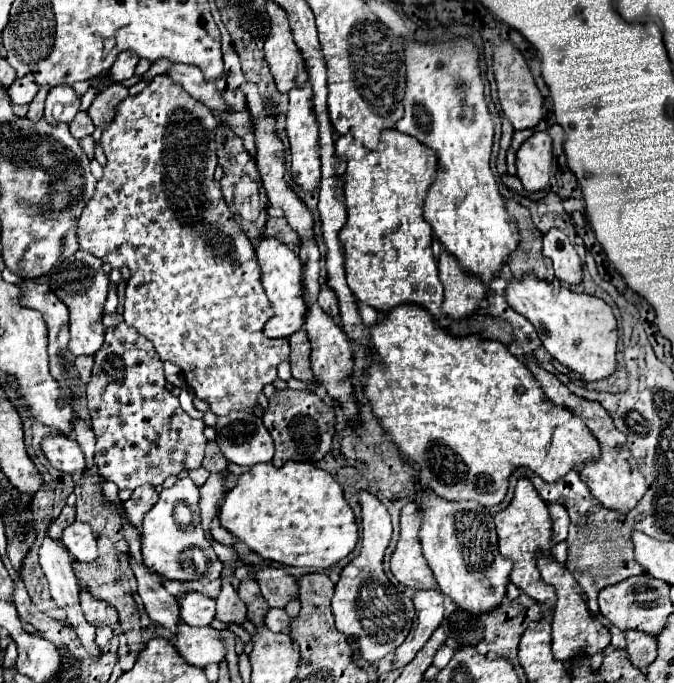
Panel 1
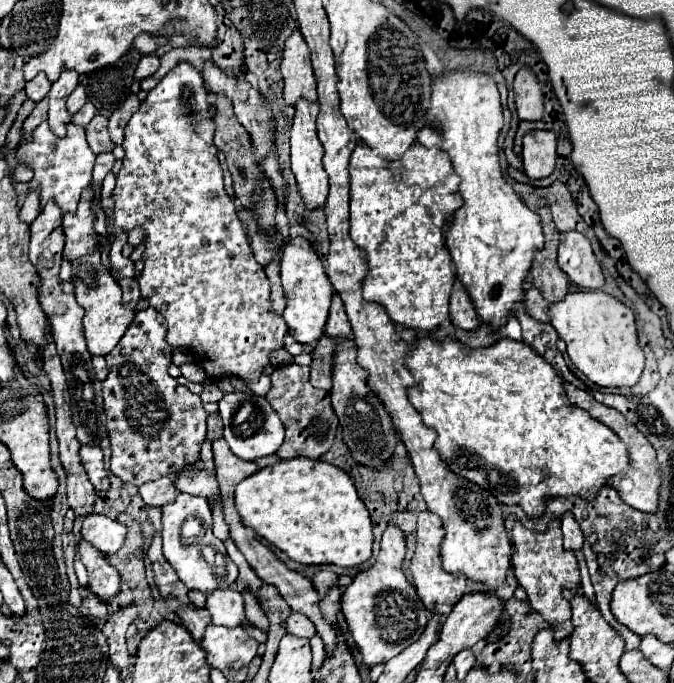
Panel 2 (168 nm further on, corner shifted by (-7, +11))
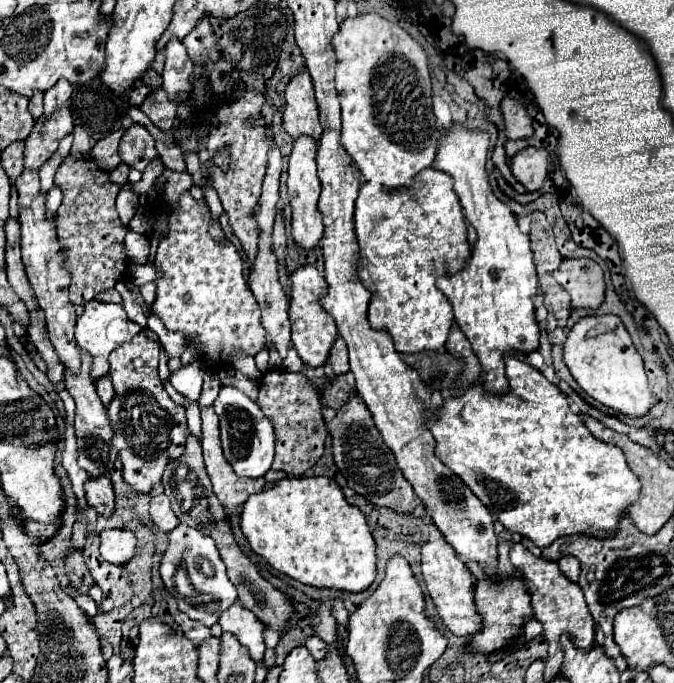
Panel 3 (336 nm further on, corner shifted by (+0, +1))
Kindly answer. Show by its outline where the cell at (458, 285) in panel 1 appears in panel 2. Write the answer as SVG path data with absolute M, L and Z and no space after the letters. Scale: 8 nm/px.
M458 280L454 282L454 290L450 296L450 320L456 328L462 328L462 330L476 330L480 326L474 304L466 294L464 286L458 284Z

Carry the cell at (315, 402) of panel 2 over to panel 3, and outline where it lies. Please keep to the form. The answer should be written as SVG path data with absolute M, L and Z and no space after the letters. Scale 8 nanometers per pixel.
M269 370L259 382L257 404L275 428L273 470L283 470L287 476L301 476L321 458L323 444L327 438L317 390L309 386L309 378L305 378L303 374L293 374L287 370Z

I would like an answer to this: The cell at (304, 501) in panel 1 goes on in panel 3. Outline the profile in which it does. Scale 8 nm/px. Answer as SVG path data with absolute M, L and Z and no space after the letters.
M283 478L273 486L251 494L241 504L241 530L255 554L263 556L279 572L311 586L361 592L375 580L375 542L359 508L351 506L339 486L321 478Z

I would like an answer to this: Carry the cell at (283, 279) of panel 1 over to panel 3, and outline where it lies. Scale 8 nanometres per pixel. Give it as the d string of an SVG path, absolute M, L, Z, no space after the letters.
M305 264L297 268L291 276L291 296L289 296L289 318L291 318L291 340L301 356L301 360L309 366L321 366L325 364L329 350L333 346L333 340L337 336L337 326L333 324L333 318L329 312L325 312L319 304L319 294L327 288L323 274L311 264Z

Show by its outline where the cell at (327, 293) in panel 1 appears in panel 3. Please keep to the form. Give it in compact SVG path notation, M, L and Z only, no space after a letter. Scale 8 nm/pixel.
M341 336L335 338L335 344L333 344L333 350L329 352L329 358L325 362L325 374L331 378L331 376L337 376L337 374L345 374L349 370L349 362L347 362L347 346L345 346L345 340Z

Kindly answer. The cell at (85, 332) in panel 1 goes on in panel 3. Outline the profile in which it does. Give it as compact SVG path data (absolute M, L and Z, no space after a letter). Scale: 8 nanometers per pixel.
M89 300L85 304L83 314L77 318L77 324L75 324L75 340L77 340L79 348L83 348L83 350L87 350L91 354L91 358L93 358L91 376L95 380L109 372L107 358L109 358L111 350L115 350L121 344L129 342L139 330L141 330L141 326L127 318L121 304L105 304L105 302L99 302L99 300Z

